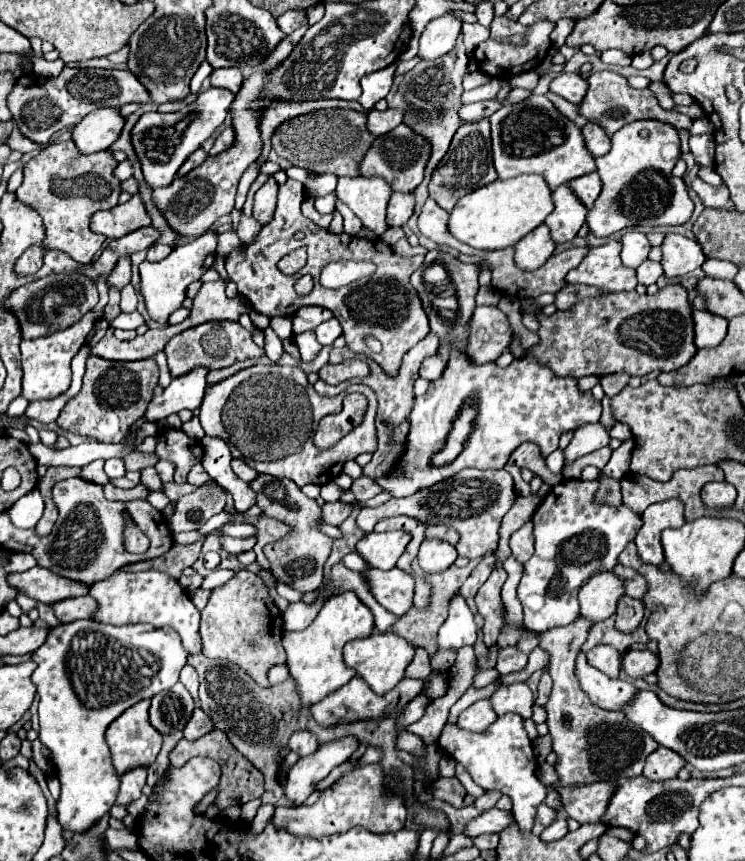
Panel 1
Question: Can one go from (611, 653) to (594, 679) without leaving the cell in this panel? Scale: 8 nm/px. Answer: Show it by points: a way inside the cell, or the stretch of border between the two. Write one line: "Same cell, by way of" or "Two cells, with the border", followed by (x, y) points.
Two cells, with the border (586, 653), (590, 666), (597, 668), (610, 678), (619, 679)

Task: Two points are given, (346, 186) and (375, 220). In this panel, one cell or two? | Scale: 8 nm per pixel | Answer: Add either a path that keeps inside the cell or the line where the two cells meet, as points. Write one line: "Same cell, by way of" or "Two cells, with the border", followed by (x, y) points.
Same cell, by way of (359, 204)

